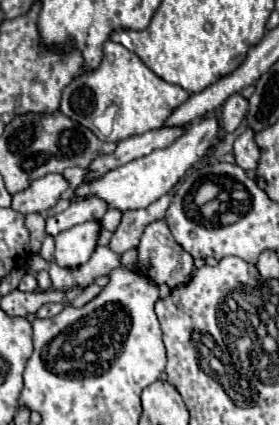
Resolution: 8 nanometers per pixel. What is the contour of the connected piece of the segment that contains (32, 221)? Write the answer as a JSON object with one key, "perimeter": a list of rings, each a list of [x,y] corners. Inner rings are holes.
{"perimeter":[[[26,214],[26,228],[30,232],[30,250],[32,252],[38,252],[40,246],[42,246],[42,240],[44,240],[44,218],[40,214]]]}

